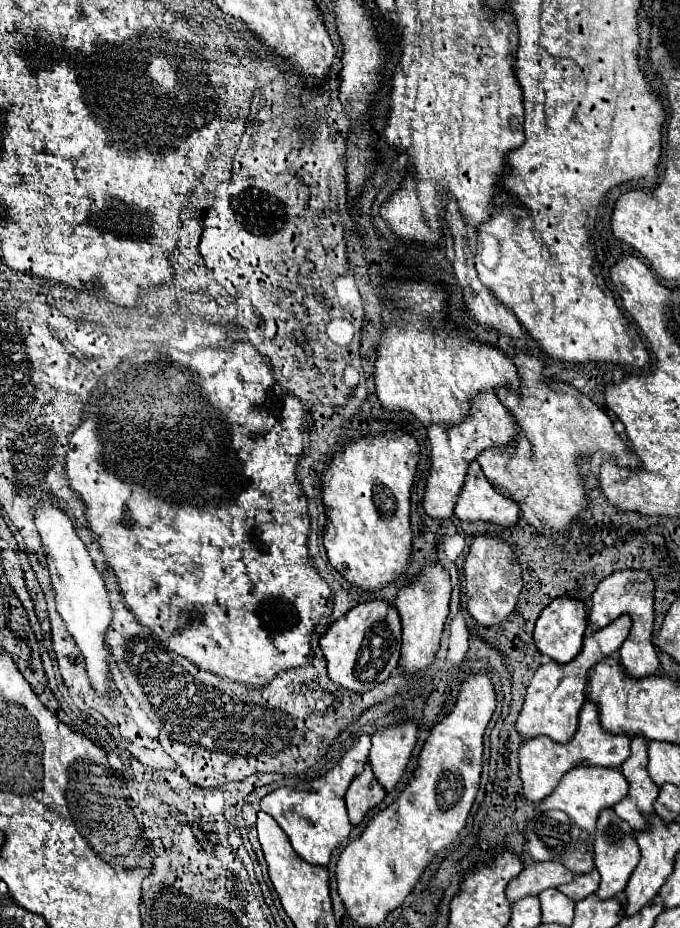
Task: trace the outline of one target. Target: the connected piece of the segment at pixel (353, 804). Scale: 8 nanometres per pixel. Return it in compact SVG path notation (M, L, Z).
M370 763L364 765L364 771L356 775L346 791L346 807L352 825L358 825L368 809L376 807L384 799L384 787L376 781Z

